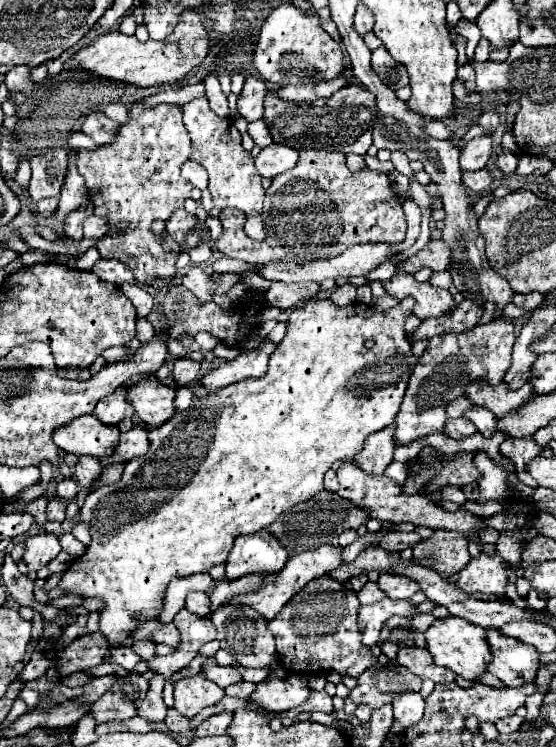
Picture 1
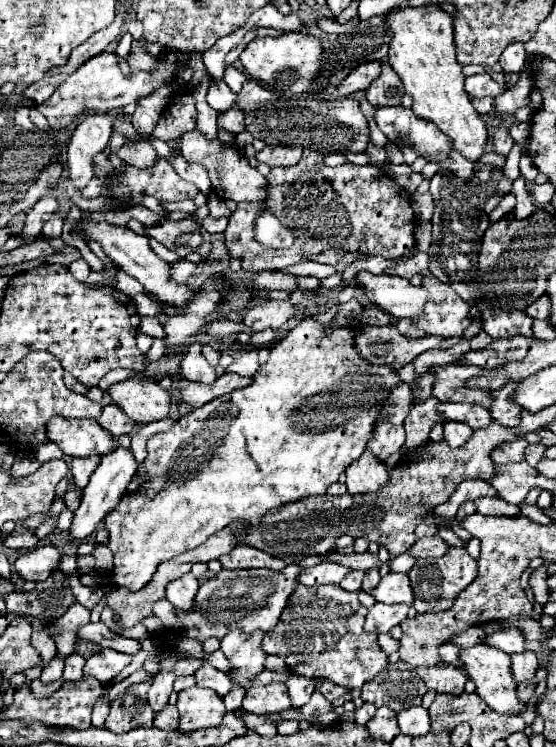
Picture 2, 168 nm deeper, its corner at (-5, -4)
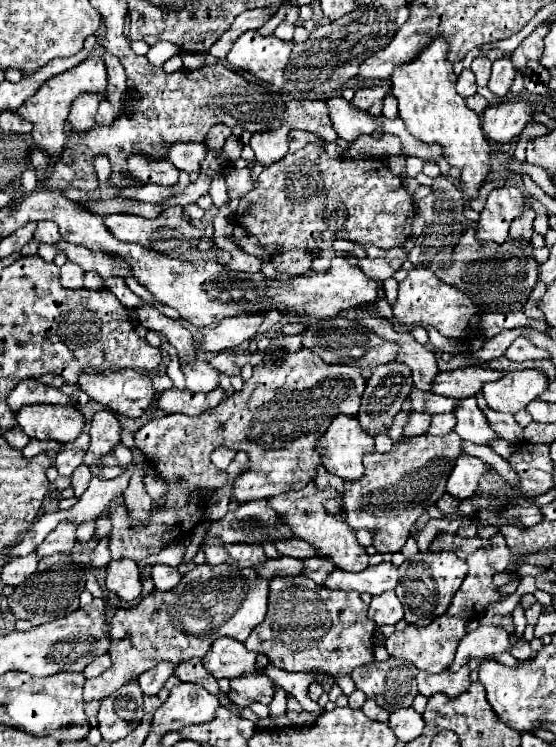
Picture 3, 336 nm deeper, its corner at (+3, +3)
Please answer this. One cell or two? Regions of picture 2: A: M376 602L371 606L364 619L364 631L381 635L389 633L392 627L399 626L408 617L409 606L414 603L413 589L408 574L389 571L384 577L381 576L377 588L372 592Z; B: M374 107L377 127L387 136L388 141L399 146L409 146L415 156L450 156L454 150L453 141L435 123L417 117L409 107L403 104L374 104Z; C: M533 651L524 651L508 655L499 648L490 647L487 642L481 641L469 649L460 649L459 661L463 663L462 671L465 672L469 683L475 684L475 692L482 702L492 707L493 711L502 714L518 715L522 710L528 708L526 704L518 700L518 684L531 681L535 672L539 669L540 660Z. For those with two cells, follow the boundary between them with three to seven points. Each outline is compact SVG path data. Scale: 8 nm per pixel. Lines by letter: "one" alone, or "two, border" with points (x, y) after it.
A: two, border (376, 602), (404, 603), (408, 606)
B: one
C: two, border (510, 655), (509, 670), (517, 684)

